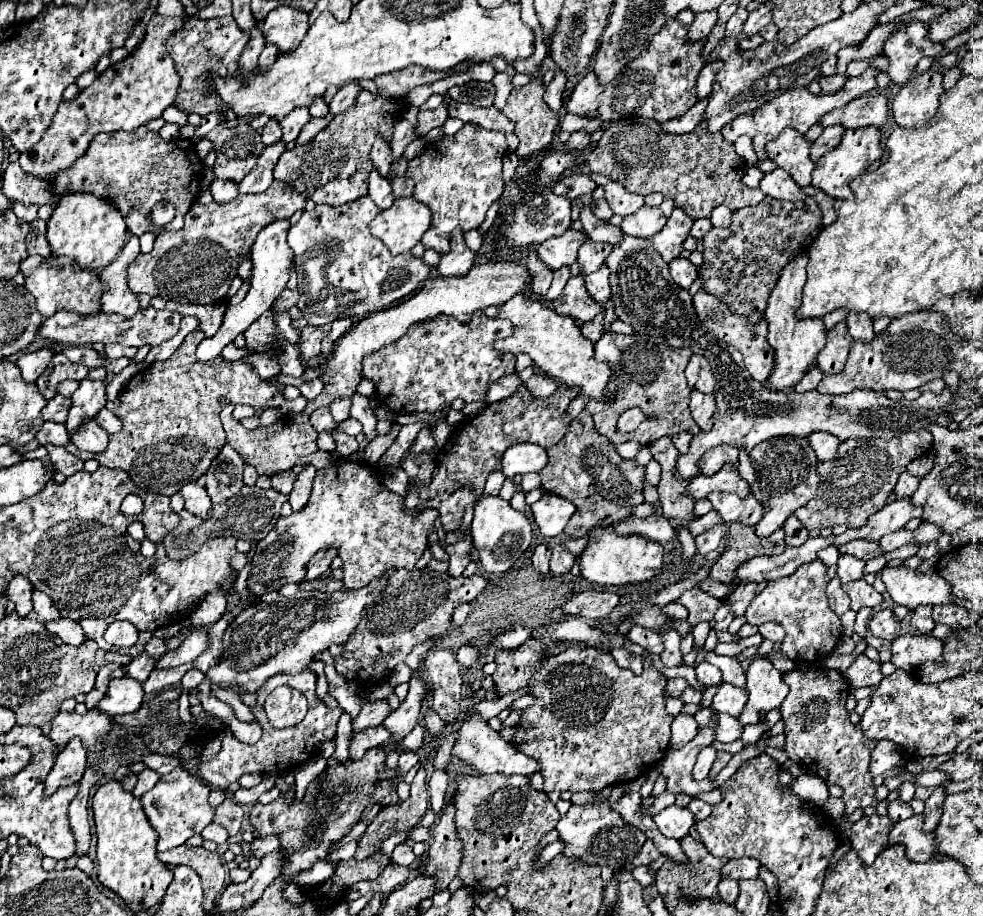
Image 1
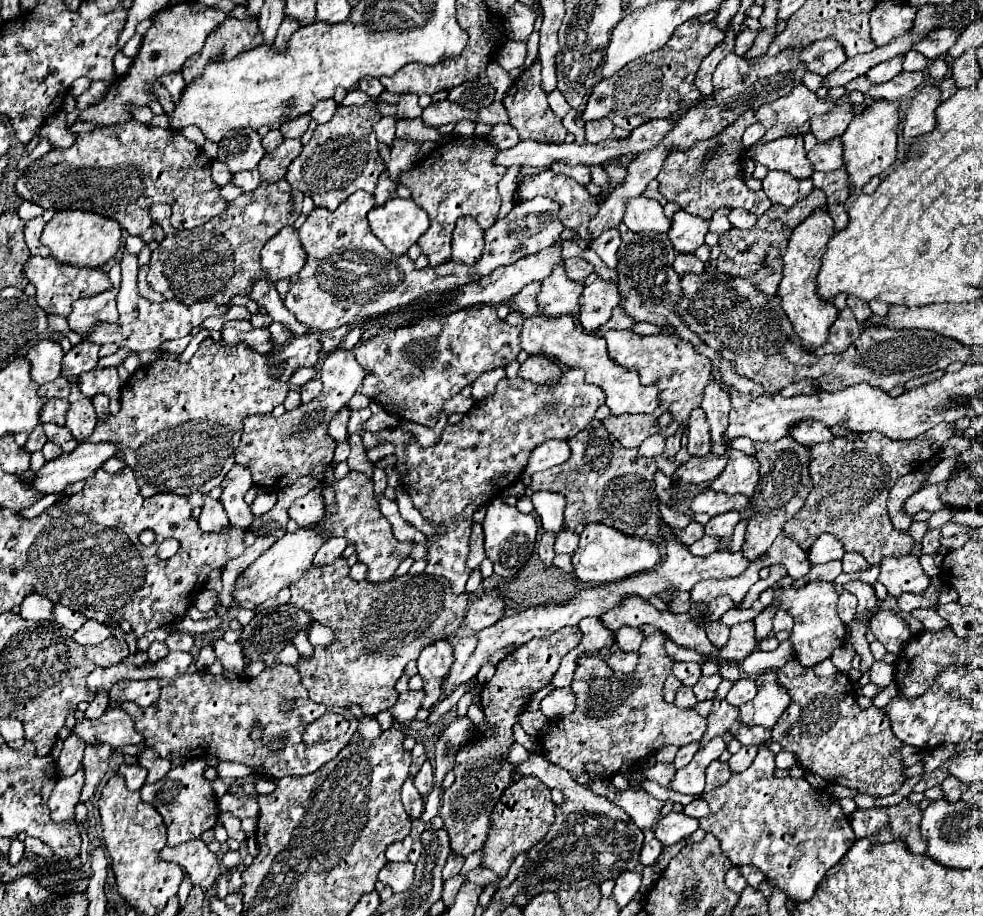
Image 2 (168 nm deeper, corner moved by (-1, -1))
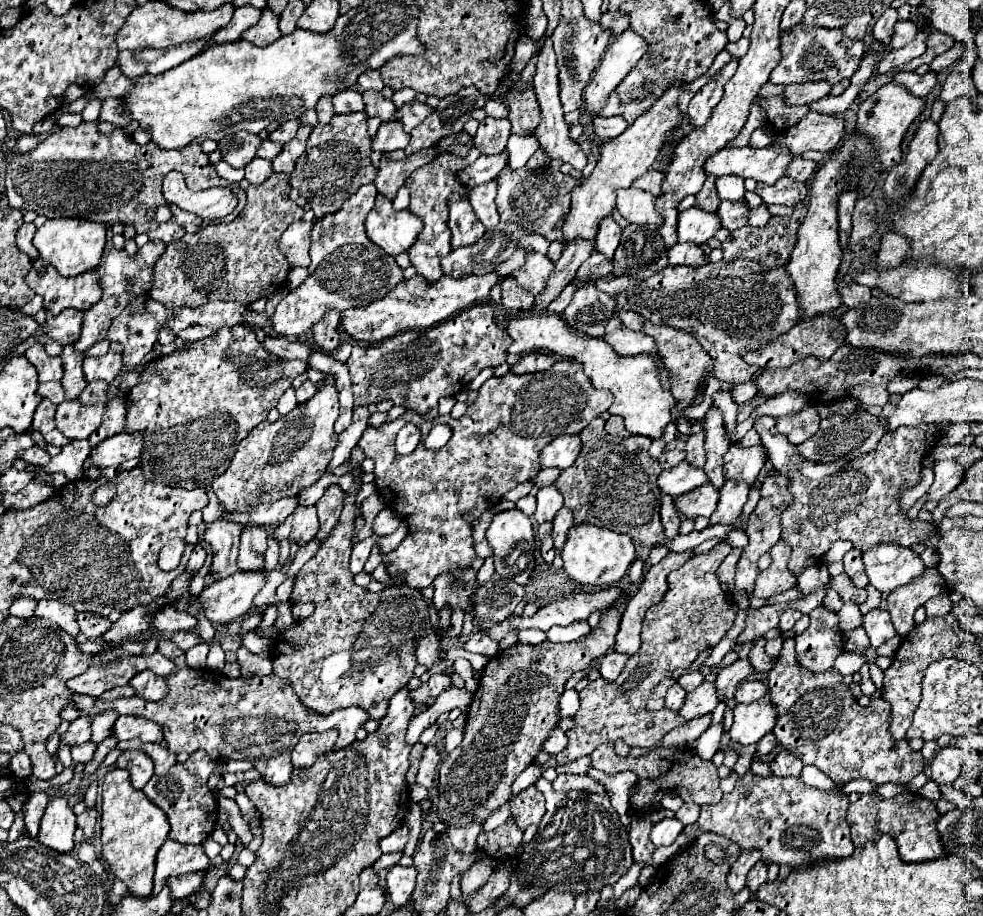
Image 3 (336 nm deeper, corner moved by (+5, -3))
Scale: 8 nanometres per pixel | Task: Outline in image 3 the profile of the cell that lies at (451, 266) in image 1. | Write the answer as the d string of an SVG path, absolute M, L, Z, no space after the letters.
M453 197L449 201L449 229L453 233L451 247L467 247L477 243L479 237L483 237L485 227L473 213L473 207L469 205L467 197Z

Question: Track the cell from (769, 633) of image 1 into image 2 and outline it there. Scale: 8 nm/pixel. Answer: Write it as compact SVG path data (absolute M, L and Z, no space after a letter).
M779 609L777 611L777 615L775 615L775 619L773 619L773 631L777 633L777 631L791 631L793 629L793 617L785 611L785 609Z

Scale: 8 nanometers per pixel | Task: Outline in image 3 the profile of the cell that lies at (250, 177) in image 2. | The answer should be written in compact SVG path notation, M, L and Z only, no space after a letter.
M255 157L247 167L245 167L245 179L251 185L261 185L269 175L271 175L271 161L265 161L261 157Z

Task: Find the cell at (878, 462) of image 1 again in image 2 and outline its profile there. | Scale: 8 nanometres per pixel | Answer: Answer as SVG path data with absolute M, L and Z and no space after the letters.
M937 425L915 439L893 441L881 433L863 433L859 441L849 443L845 439L833 439L811 447L809 475L813 481L811 493L805 499L801 511L783 525L783 533L799 543L803 551L809 551L813 541L821 533L831 533L843 541L845 551L861 553L871 565L877 565L883 557L901 557L911 553L915 541L907 531L897 531L887 515L887 495L895 481L929 461L941 445L955 435L955 425Z

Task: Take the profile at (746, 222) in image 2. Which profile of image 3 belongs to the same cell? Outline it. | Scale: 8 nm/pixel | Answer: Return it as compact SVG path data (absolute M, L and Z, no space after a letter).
M759 205L759 207L755 207L755 209L749 209L749 215L747 215L747 219L749 219L749 225L751 227L763 227L767 221L769 221L769 211L767 211L767 205Z

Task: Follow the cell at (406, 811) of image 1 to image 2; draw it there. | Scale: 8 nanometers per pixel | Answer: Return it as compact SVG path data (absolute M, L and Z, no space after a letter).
M427 759L427 761L421 765L419 773L415 775L415 787L419 789L421 797L427 797L427 795L431 793L433 785L435 785L435 777L433 777L433 765L431 765L431 761Z

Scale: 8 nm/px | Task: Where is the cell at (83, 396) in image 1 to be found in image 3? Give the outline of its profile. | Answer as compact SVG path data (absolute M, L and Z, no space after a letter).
M109 351L105 357L85 357L85 361L83 361L85 381L91 383L91 381L103 379L107 383L113 383L117 379L121 367L123 367L121 355L113 353L113 351Z

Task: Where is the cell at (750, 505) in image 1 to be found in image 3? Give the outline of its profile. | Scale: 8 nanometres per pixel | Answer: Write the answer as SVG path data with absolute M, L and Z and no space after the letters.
M705 483L685 495L675 497L675 507L679 513L683 513L689 519L709 517L713 515L717 501L719 501L719 491L711 483Z

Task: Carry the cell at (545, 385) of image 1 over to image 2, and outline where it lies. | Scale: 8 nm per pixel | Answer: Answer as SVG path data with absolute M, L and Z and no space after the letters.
M533 355L529 357L525 363L521 363L521 369L519 369L519 377L521 379L527 379L527 381L533 381L533 383L539 383L539 381L557 381L561 377L561 369L555 361L543 357L543 355Z

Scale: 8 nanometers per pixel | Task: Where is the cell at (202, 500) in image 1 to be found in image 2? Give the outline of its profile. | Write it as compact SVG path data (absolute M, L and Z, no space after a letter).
M205 495L205 505L203 505L203 511L199 517L199 527L205 533L211 533L211 531L221 533L221 531L229 529L229 517L227 517L221 501L215 501L209 495Z

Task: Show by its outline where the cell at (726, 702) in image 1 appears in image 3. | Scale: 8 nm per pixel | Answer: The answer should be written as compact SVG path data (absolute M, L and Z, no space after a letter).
M743 681L737 685L735 701L737 703L753 703L755 699L761 699L761 695L767 693L767 687L763 681Z

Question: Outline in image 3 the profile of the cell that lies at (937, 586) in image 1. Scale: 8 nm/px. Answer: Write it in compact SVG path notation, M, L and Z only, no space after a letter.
M877 545L863 553L869 583L881 593L891 593L897 587L921 577L925 565L921 557L901 545Z

